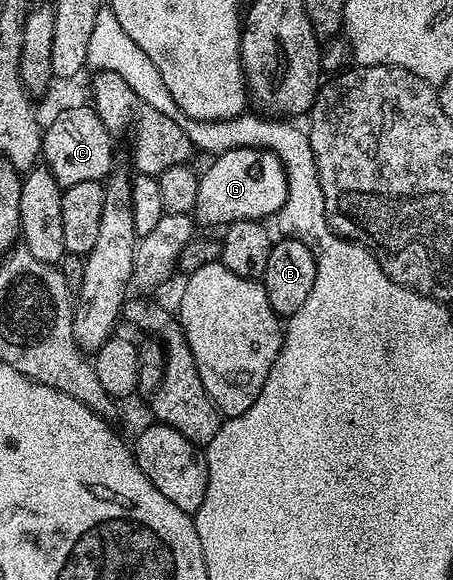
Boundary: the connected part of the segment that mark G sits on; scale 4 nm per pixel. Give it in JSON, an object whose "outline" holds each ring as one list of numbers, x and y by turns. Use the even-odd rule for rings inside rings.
{"outline":[[239,147,233,151,223,151,211,161,213,163,202,171,198,185,194,215,199,222,201,219,202,222,219,228,243,219,264,221,267,220,267,215,275,216,280,211,288,196,288,178,280,159,273,151]]}

